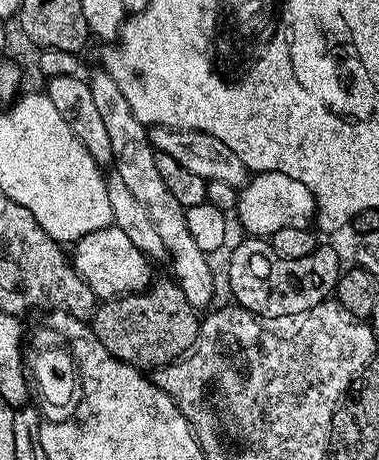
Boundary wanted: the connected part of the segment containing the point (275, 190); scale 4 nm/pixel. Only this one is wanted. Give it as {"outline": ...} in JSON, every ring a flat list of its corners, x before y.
{"outline":[[262,171,251,175,237,196,241,231,254,238,268,238,276,234,276,230,310,228,316,216,314,196,308,186,296,182,296,178,288,178,288,174,283,172]]}

